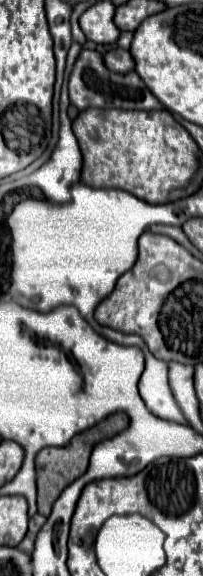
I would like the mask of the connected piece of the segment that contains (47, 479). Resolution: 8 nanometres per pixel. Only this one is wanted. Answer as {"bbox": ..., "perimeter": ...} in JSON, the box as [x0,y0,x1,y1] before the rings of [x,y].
{"bbox":[36,414,128,516],"perimeter":[[[112,414],[108,418],[104,418],[102,422],[98,422],[96,426],[76,434],[68,446],[64,448],[44,448],[38,452],[36,456],[36,476],[38,476],[38,512],[42,516],[48,516],[50,510],[52,510],[52,504],[54,500],[60,496],[60,492],[72,484],[78,476],[82,476],[88,468],[88,458],[90,458],[90,450],[106,440],[106,438],[112,438],[114,434],[122,432],[124,428],[128,426],[128,416],[126,414]]]}

